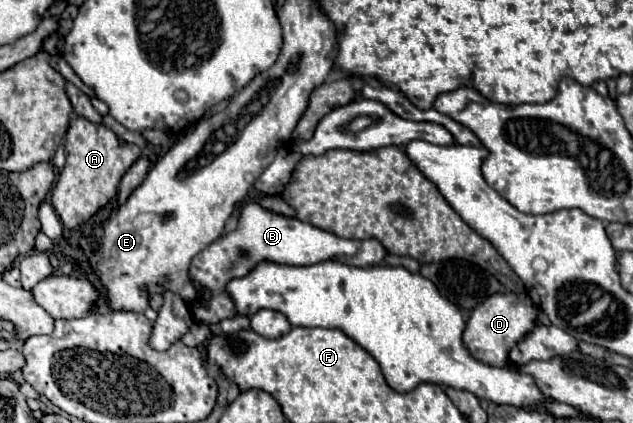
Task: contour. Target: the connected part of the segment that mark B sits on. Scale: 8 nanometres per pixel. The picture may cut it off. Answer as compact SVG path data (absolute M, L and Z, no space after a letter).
M251 202L243 208L239 226L235 232L229 232L225 238L215 240L211 246L201 250L189 268L189 278L197 290L209 290L209 292L219 292L211 294L209 302L197 302L191 310L197 322L219 322L223 318L231 318L237 314L235 304L231 298L225 294L225 284L231 278L241 278L245 276L257 262L261 260L271 260L277 264L295 264L295 266L307 266L307 264L317 264L323 260L339 260L343 264L351 266L379 266L383 264L383 258L387 256L387 250L383 244L375 238L369 240L345 240L339 238L331 232L319 230L307 222L301 222L297 218L285 218L279 214L273 214L269 210L263 210L259 204Z

